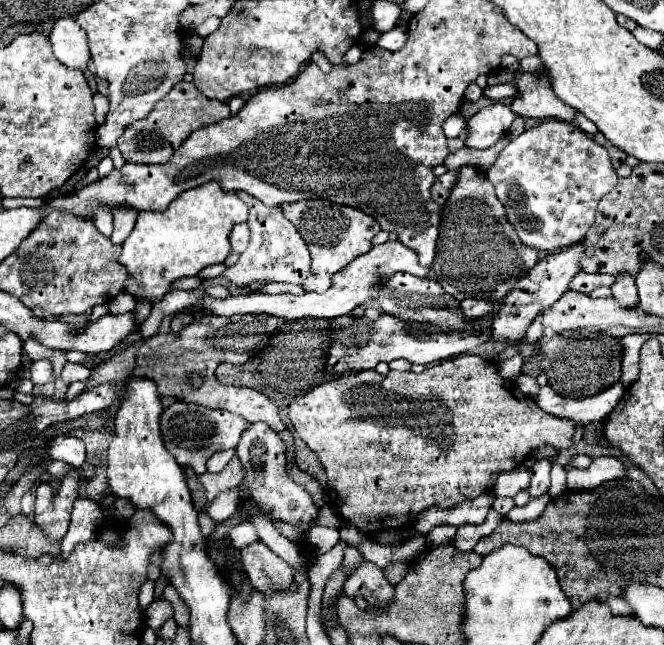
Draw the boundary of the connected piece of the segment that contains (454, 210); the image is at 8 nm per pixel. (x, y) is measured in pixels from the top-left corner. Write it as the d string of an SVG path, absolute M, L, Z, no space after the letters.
M461 166L457 184L443 206L443 220L433 262L435 280L453 298L495 298L501 302L507 290L537 262L537 250L523 246L505 216L489 178L473 166Z

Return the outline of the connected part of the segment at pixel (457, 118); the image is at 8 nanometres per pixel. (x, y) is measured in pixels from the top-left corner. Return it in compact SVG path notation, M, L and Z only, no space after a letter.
M453 114L447 122L445 122L445 136L447 138L455 138L455 136L459 136L459 132L463 130L463 126L465 126L465 120L463 120L463 116L461 114Z

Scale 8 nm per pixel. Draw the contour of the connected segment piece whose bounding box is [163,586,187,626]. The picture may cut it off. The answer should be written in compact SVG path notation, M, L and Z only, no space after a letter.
M171 586L165 588L163 598L173 606L173 618L179 626L187 626L187 608L183 606L183 600L175 594L175 590L171 590Z

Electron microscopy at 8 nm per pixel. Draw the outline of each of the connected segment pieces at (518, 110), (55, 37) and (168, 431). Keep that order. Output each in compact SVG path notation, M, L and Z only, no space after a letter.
M543 72L541 76L533 74L521 74L517 78L519 96L511 104L511 112L525 116L525 118L549 118L551 106L549 104L561 104L561 100L555 96L549 74Z
M61 18L51 32L51 44L55 58L71 70L87 70L89 46L83 28L73 18Z
M185 402L171 404L161 416L161 434L163 434L165 446L171 448L171 454L177 458L181 466L189 466L197 474L205 474L205 464L215 452L237 448L239 438L247 430L247 426L249 422L233 412L201 408Z

